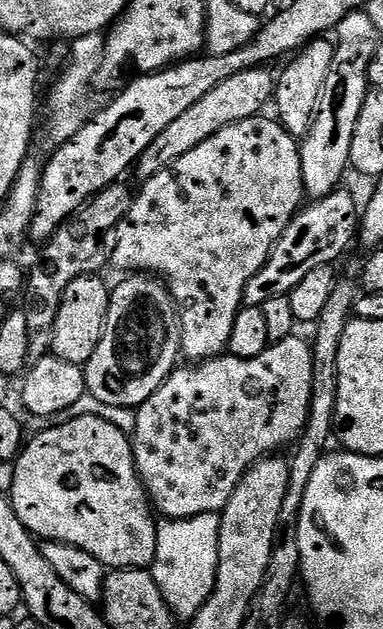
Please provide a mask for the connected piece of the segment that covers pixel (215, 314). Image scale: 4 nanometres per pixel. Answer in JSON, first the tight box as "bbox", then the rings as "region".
{"bbox":[111,118,306,361],"region":[[[262,118],[219,129],[202,145],[194,145],[186,157],[178,157],[165,171],[143,180],[144,188],[135,192],[132,208],[114,232],[116,248],[111,248],[111,262],[113,259],[124,273],[151,273],[167,283],[180,317],[180,349],[188,361],[218,359],[227,352],[234,317],[244,306],[246,285],[266,265],[280,235],[306,199],[300,143],[275,118]]]}

